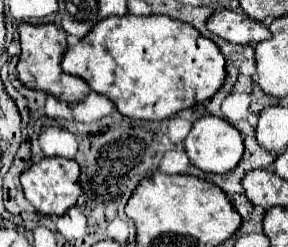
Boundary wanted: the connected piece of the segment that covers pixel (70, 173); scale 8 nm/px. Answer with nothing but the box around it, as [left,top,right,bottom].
[21,157,81,215]

